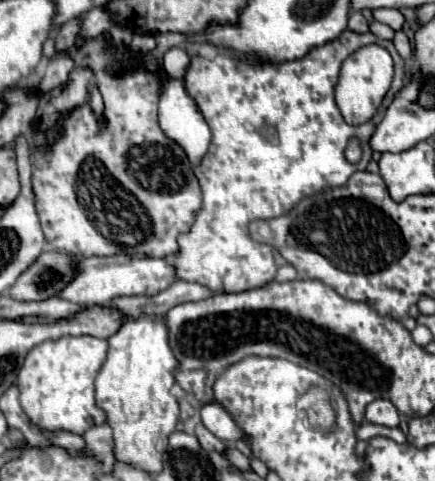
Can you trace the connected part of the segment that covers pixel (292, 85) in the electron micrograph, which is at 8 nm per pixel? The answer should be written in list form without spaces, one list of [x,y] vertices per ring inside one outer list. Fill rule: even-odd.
[[[345,29],[335,41],[329,41],[321,47],[315,47],[303,59],[285,61],[285,63],[257,63],[253,59],[219,53],[215,59],[193,57],[191,65],[183,77],[187,93],[199,105],[207,125],[211,127],[213,139],[203,161],[193,167],[195,177],[199,179],[203,193],[203,209],[197,213],[195,223],[187,235],[179,237],[179,253],[173,259],[175,275],[181,281],[199,281],[199,285],[207,285],[213,293],[241,293],[247,289],[263,287],[275,277],[275,261],[273,249],[269,245],[253,243],[247,233],[247,223],[253,219],[271,219],[287,213],[295,203],[299,203],[307,195],[315,195],[325,187],[343,187],[347,185],[353,171],[363,171],[371,161],[369,137],[375,125],[383,119],[383,113],[405,85],[405,61],[399,57],[391,41],[383,41],[373,33],[355,33]],[[365,45],[381,45],[391,57],[395,57],[395,77],[389,93],[383,99],[383,109],[371,121],[351,127],[343,121],[337,105],[335,105],[335,83],[341,69],[341,63],[357,49]],[[351,137],[357,137],[363,147],[363,157],[359,165],[347,161],[345,147]]]

